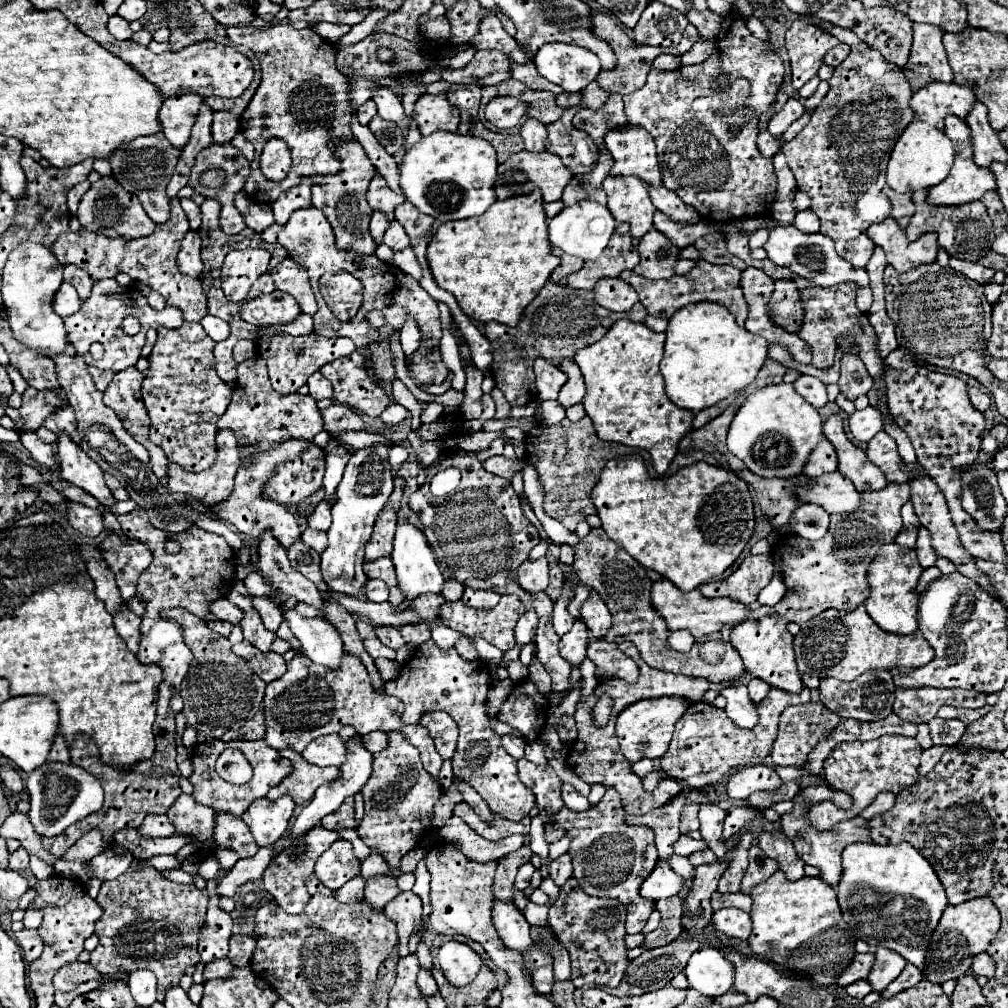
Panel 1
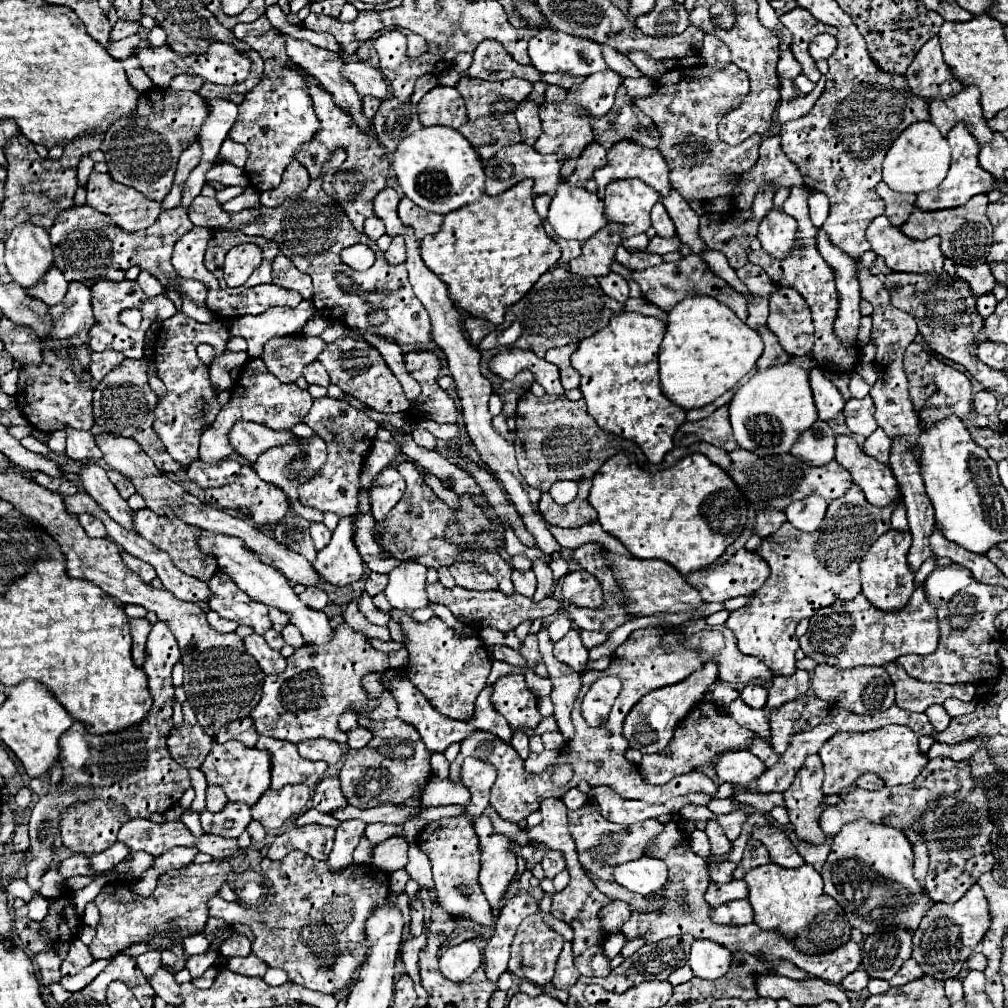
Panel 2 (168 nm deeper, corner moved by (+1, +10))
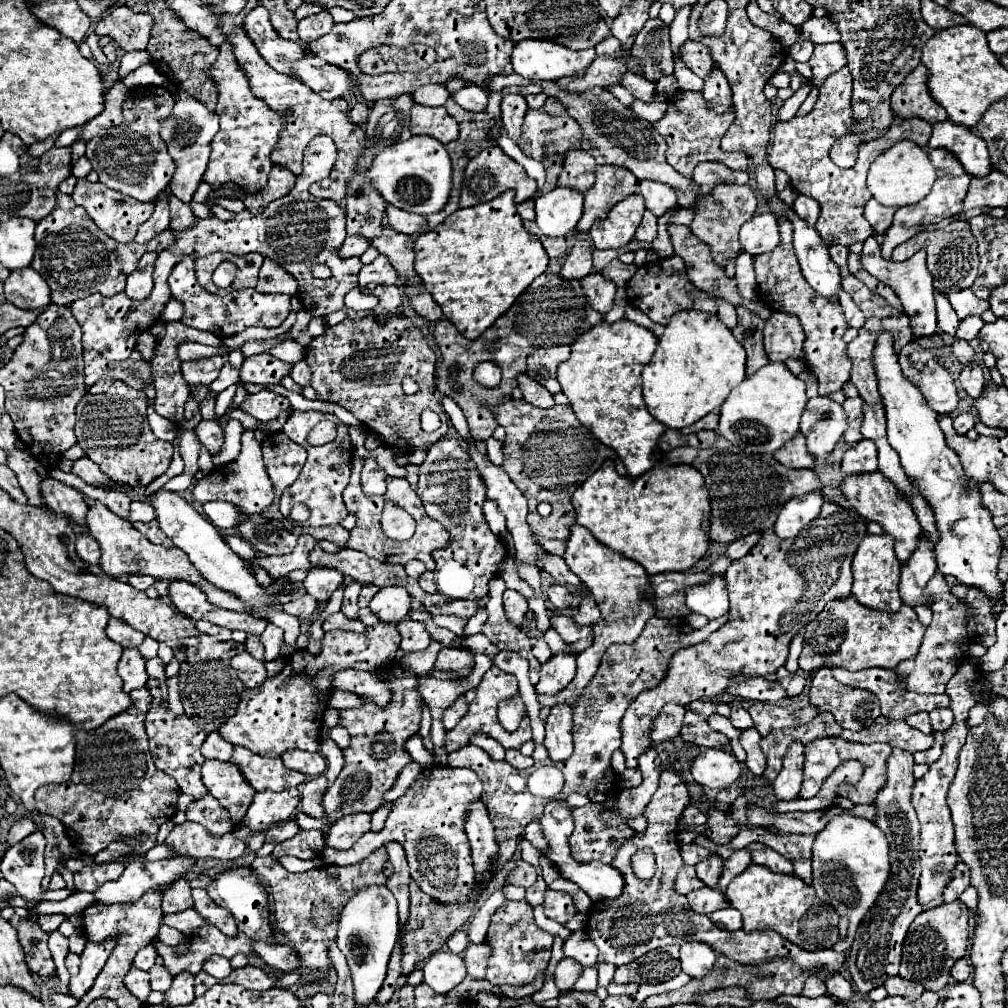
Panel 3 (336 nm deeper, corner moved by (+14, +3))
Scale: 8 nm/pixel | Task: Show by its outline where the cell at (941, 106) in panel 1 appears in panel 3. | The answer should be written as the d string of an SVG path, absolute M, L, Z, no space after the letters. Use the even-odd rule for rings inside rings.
M951 121L933 125L929 147L941 147L953 153L971 177L987 177L993 171L985 141L973 135L967 127L955 125Z

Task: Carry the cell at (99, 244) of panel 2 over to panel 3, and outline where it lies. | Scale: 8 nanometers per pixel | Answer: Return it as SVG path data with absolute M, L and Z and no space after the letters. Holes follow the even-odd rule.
M57 191L55 209L37 223L35 239L37 251L31 261L31 267L47 281L51 289L51 303L71 305L77 299L93 295L95 291L113 297L121 293L121 281L135 271L139 259L147 251L161 251L161 241L173 241L175 233L171 229L159 233L149 243L117 243L109 239L103 231L97 231L97 225L85 215L85 209L75 205L69 195Z

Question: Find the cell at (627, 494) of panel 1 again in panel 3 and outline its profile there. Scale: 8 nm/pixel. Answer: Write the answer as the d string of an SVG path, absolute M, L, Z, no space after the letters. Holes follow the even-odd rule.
M607 459L607 461L601 465L601 469L595 471L595 473L573 493L571 503L573 503L575 513L577 513L575 521L577 521L579 525L587 527L587 529L593 533L593 537L595 537L597 541L605 543L605 545L611 547L613 551L619 551L619 553L623 553L625 557L637 561L649 575L657 575L657 573L665 573L665 571L687 571L687 569L691 569L691 567L707 553L707 549L709 549L709 539L707 539L707 531L709 531L709 493L705 491L705 483L703 483L703 479L701 479L701 473L699 473L695 467L689 467L689 465L669 465L669 463L655 463L655 465L651 467L651 471L645 471L641 477L624 477L615 471L613 461Z

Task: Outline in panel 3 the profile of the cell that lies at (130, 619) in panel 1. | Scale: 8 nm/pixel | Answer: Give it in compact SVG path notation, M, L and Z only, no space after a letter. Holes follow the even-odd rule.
M127 647L119 661L119 675L123 679L123 691L131 693L135 689L145 687L149 675L145 671L145 657L135 649Z

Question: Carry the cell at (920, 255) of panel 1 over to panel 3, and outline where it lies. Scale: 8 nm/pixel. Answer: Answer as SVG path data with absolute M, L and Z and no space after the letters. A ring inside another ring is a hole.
M869 237L863 245L863 253L861 253L861 263L863 267L877 277L879 281L883 281L885 285L889 285L895 295L901 299L903 311L909 317L909 327L913 331L915 337L933 337L939 333L937 329L937 319L935 319L935 299L933 299L933 279L929 275L929 269L925 265L925 251L917 251L911 259L907 259L905 263L895 263L895 261L887 261L881 257L879 251L879 243L875 241L875 237Z

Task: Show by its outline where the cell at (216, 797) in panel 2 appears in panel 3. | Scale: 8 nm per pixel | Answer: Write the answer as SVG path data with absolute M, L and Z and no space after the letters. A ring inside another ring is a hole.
M149 679L147 687L151 693L151 705L149 705L149 711L145 717L145 731L149 735L149 749L151 749L153 761L163 773L171 775L177 781L177 785L181 787L183 793L189 793L195 799L199 799L201 795L207 793L205 785L201 781L201 765L205 761L205 757L201 755L201 745L207 739L209 731L201 729L195 721L191 721L189 715L185 715L185 713L177 715L167 705L163 705L163 697L161 697L157 679Z

